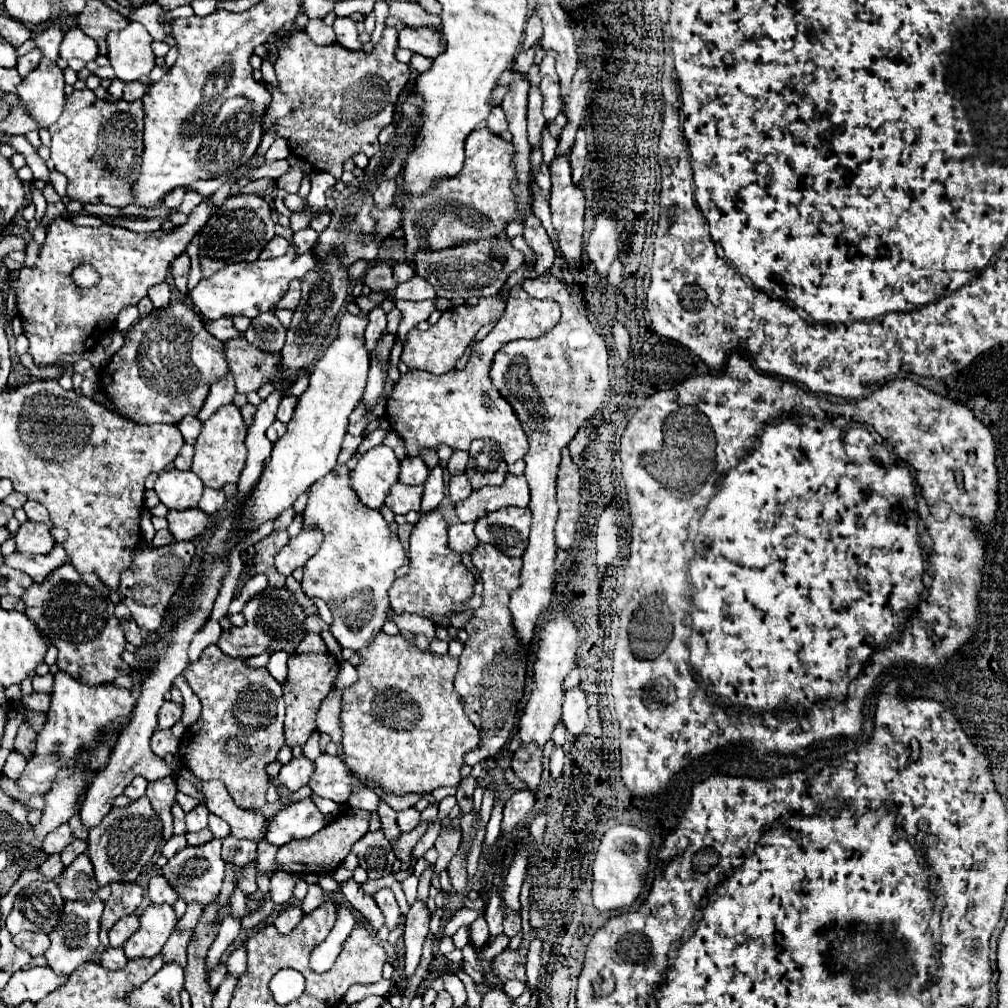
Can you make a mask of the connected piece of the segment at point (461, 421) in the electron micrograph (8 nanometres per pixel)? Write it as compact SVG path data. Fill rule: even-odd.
M517 284L517 286L511 288L505 314L493 326L493 330L481 342L477 342L473 346L469 362L467 362L467 366L463 370L453 370L453 372L441 374L441 376L435 376L435 374L425 372L425 370L409 370L407 374L403 374L399 378L399 382L395 382L393 392L391 392L389 400L387 400L387 420L389 420L391 428L405 440L407 454L409 456L417 456L419 448L437 448L439 444L447 444L453 450L467 452L473 440L489 438L499 444L499 448L505 454L505 462L507 464L513 464L515 460L523 458L527 454L527 450L529 450L529 438L527 438L527 434L525 434L525 430L521 426L521 420L515 414L513 406L495 388L495 384L493 384L493 380L489 376L489 370L491 370L491 364L493 364L493 356L507 342L513 342L513 340L519 340L519 338L537 338L543 332L549 332L557 322L559 322L559 306L557 306L555 300L531 298L523 290L523 286Z

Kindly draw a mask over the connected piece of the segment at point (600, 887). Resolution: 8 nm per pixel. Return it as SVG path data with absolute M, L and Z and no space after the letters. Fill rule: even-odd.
M613 826L601 838L593 862L593 906L599 912L629 908L643 892L643 880L649 870L651 836L633 826Z

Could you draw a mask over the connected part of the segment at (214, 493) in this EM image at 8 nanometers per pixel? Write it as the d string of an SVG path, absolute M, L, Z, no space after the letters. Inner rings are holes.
M209 488L203 490L203 498L199 502L199 508L205 514L215 514L223 506L225 506L225 494L223 494L223 490L209 490Z

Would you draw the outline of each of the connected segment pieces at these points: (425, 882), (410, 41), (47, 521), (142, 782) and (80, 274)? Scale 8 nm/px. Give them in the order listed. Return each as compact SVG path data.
M431 868L419 878L419 900L425 904L427 902L427 896L429 896L429 886L431 886Z
M435 26L401 28L399 30L399 48L409 48L415 54L435 58L441 52L445 52L445 42L443 42L443 34Z
M28 500L24 504L24 511L29 520L47 525L50 529L54 527L47 509L38 502Z
M137 776L127 788L125 788L125 796L129 796L131 800L139 800L141 796L145 796L145 788L147 788L147 780Z
M77 266L77 268L73 270L71 278L73 278L73 282L75 282L77 286L91 288L91 286L97 284L97 280L99 280L99 272L97 272L93 266Z

